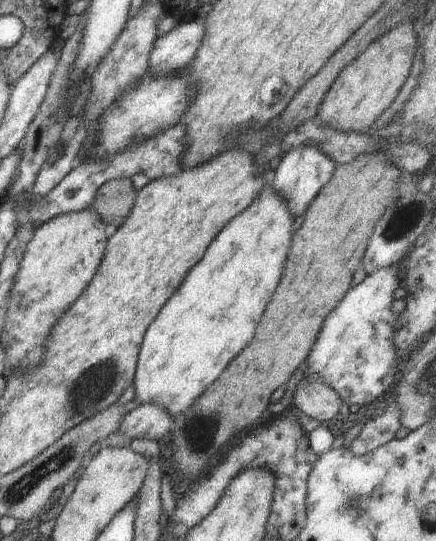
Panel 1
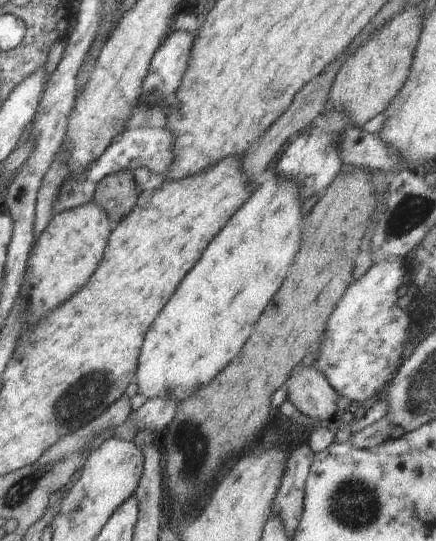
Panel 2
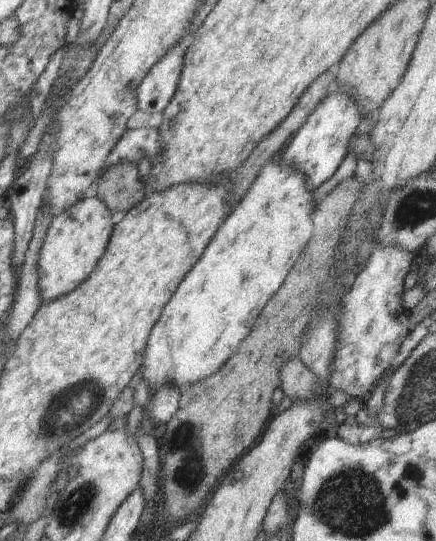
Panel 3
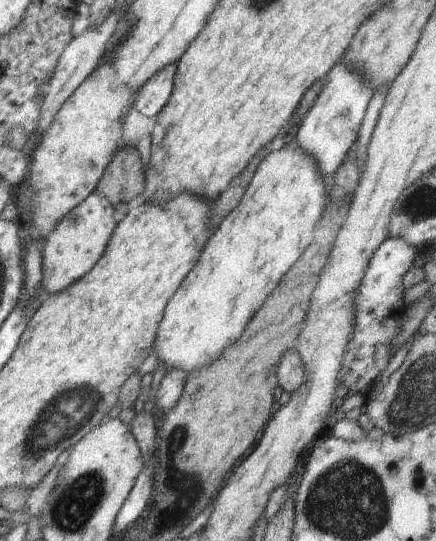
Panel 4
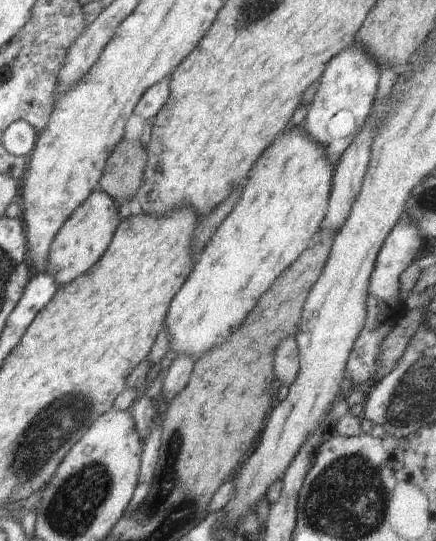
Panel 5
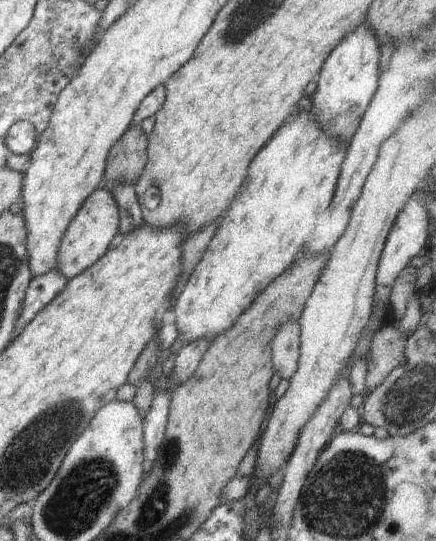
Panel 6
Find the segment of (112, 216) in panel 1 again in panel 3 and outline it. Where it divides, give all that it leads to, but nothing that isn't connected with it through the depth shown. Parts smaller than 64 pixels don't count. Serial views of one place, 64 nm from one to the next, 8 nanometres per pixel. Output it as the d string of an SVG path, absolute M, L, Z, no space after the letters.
M118 163L97 180L93 195L102 200L111 214L126 214L147 193L147 183L140 177L137 164Z

